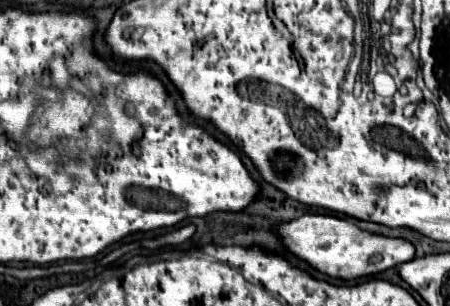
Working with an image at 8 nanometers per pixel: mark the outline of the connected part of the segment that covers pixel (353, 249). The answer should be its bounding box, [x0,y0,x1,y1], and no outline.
[275,215,415,279]

